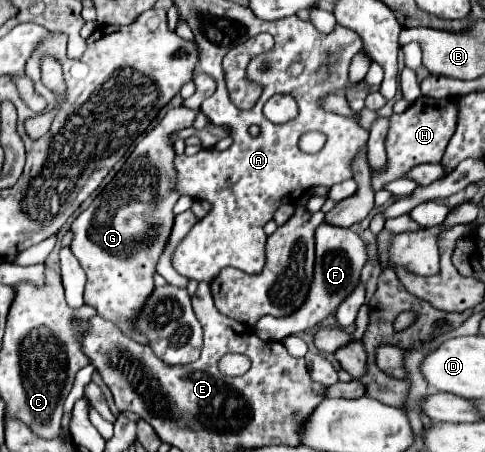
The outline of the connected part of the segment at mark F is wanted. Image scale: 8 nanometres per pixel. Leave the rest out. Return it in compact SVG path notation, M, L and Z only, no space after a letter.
M327 223L319 225L315 231L315 271L313 271L311 289L303 305L279 319L273 315L261 317L255 325L255 335L263 341L281 341L293 333L317 327L323 319L335 315L337 307L355 291L365 263L367 263L367 245L355 231L331 227Z

